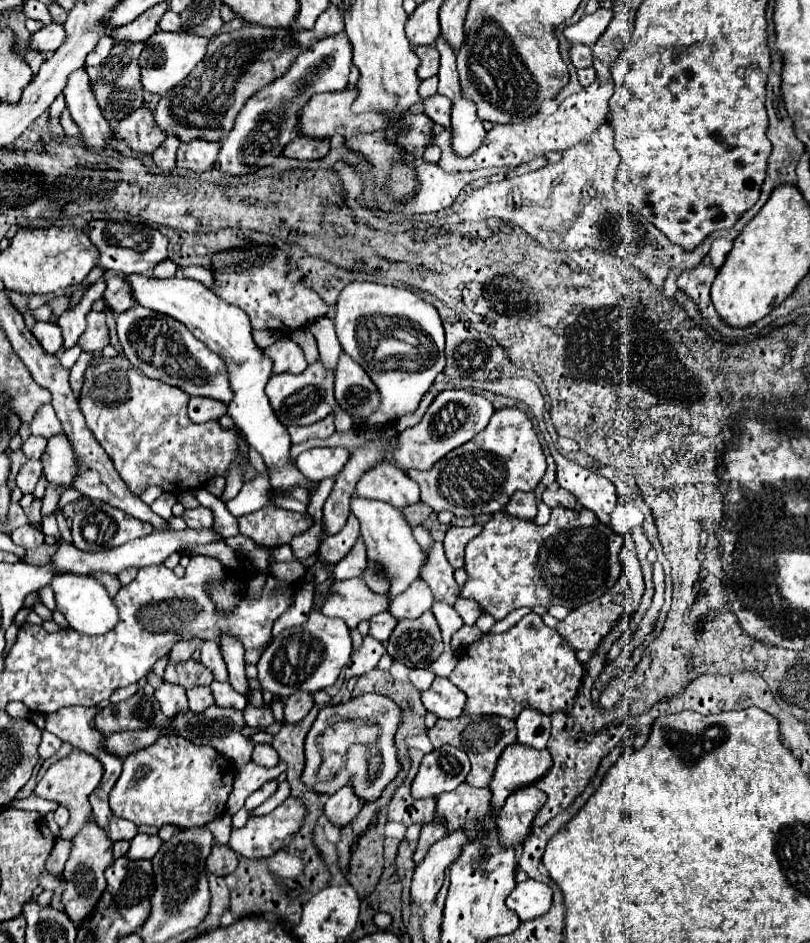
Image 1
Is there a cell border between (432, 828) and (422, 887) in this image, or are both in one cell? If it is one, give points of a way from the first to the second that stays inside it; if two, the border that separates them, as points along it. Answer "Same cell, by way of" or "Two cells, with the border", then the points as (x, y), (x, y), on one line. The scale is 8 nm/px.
Two cells, with the border (416, 864), (419, 864), (427, 855), (429, 849), (439, 839), (448, 835), (448, 832)

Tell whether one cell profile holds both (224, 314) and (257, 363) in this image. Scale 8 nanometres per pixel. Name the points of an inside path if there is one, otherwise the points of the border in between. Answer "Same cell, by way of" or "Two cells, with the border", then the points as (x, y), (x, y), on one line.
Same cell, by way of (242, 340)

